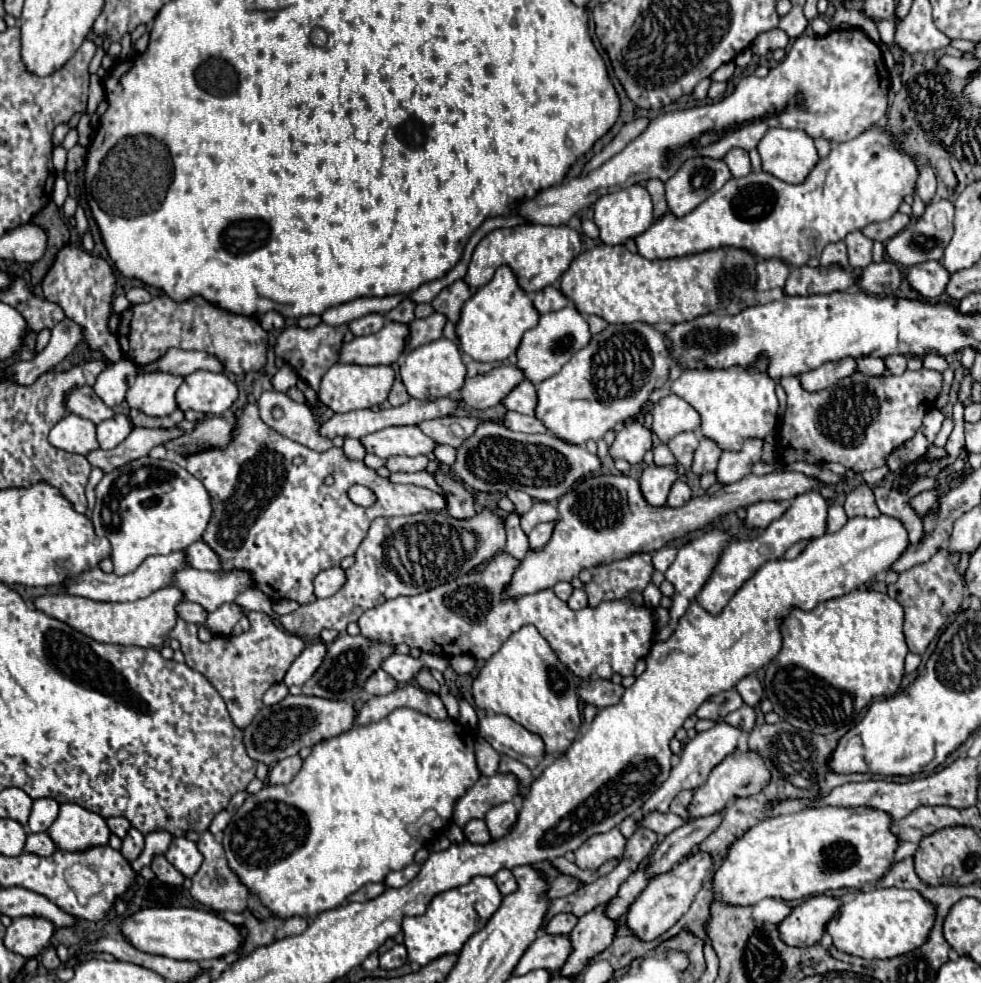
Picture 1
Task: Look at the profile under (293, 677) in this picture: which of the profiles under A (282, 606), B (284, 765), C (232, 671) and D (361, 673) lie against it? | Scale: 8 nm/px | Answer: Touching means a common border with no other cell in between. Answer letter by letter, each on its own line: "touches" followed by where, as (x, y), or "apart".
A: apart
B: apart
C: touches (292, 661)
D: touches (316, 668)

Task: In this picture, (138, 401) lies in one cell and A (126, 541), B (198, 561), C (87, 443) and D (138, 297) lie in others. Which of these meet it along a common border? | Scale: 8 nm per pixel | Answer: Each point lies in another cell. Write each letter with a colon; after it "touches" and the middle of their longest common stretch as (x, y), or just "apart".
A: apart
B: apart
C: apart
D: apart

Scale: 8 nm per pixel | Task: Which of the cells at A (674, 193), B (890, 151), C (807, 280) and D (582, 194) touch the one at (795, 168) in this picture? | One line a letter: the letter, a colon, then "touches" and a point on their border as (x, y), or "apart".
A: apart
B: touches (787, 181)
C: apart
D: touches (785, 128)

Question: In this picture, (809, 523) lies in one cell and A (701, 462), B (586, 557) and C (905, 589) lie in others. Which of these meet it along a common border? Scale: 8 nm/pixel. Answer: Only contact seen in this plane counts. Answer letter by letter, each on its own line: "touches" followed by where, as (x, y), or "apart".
A: apart
B: touches (804, 493)
C: apart

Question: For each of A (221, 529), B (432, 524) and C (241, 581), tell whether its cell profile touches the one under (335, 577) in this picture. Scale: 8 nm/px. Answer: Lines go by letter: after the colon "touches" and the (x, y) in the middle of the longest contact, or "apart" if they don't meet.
A: touches (317, 575)
B: touches (338, 590)
C: apart

